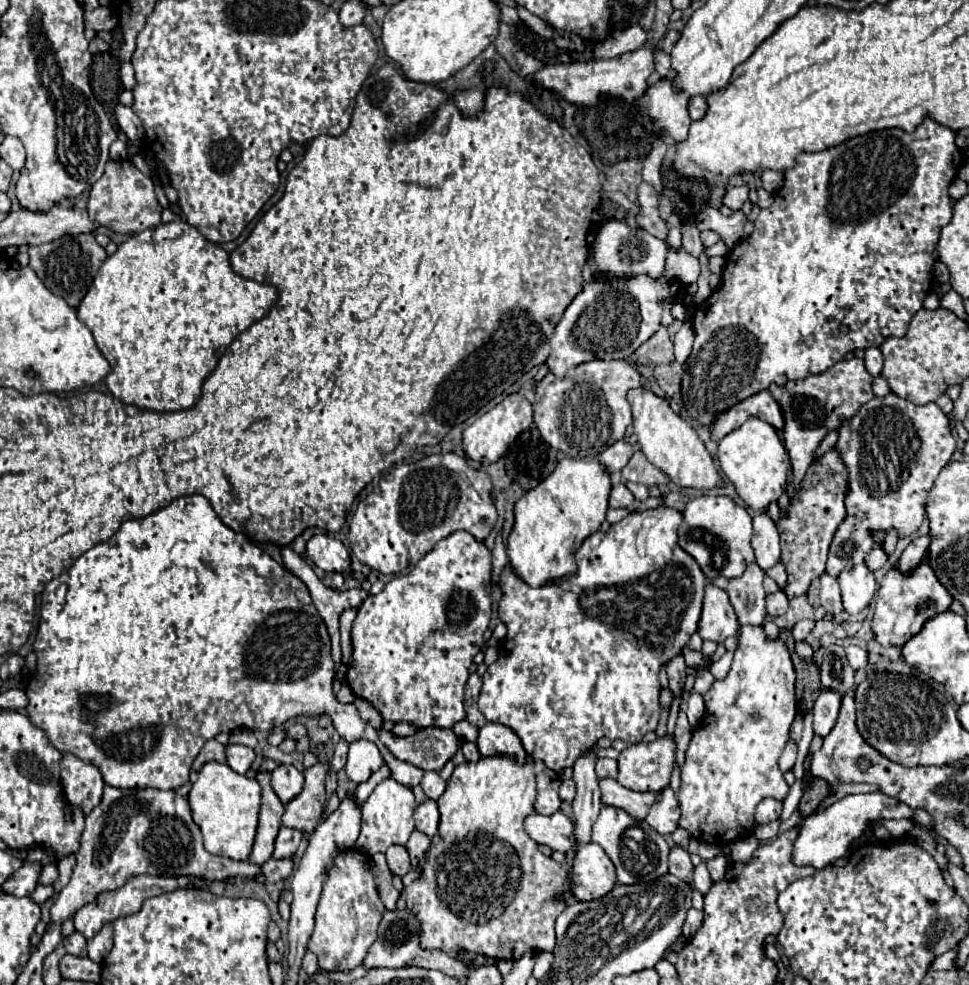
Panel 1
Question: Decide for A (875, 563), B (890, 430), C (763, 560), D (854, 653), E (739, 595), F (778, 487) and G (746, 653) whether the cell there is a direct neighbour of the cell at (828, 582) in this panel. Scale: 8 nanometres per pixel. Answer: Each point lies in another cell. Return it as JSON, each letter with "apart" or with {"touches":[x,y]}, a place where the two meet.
{"A":"apart","B":{"touches":[831,574]},"C":"apart","D":"apart","E":"apart","F":"apart","G":"apart"}

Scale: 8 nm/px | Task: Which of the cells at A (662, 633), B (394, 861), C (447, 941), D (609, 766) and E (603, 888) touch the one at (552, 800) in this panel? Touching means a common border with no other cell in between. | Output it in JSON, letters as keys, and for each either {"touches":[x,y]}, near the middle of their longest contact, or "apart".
{"A":{"touches":[546,765]},"B":"apart","C":{"touches":[535,785]},"D":"apart","E":"apart"}

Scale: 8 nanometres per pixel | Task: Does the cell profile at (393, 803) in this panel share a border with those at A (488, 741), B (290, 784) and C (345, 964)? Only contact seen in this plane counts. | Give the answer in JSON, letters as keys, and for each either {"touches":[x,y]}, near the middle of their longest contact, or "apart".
{"A":"apart","B":"apart","C":{"touches":[362,852]}}

